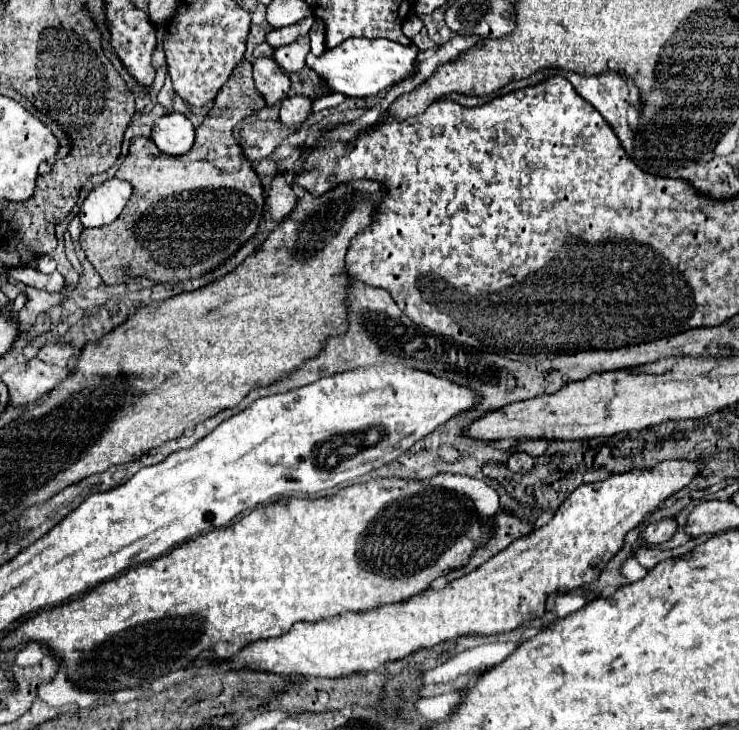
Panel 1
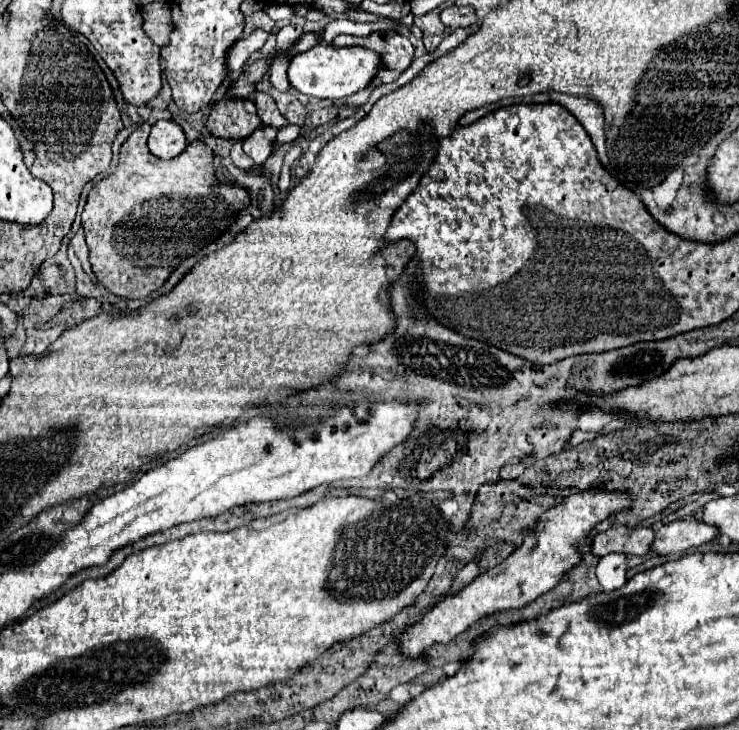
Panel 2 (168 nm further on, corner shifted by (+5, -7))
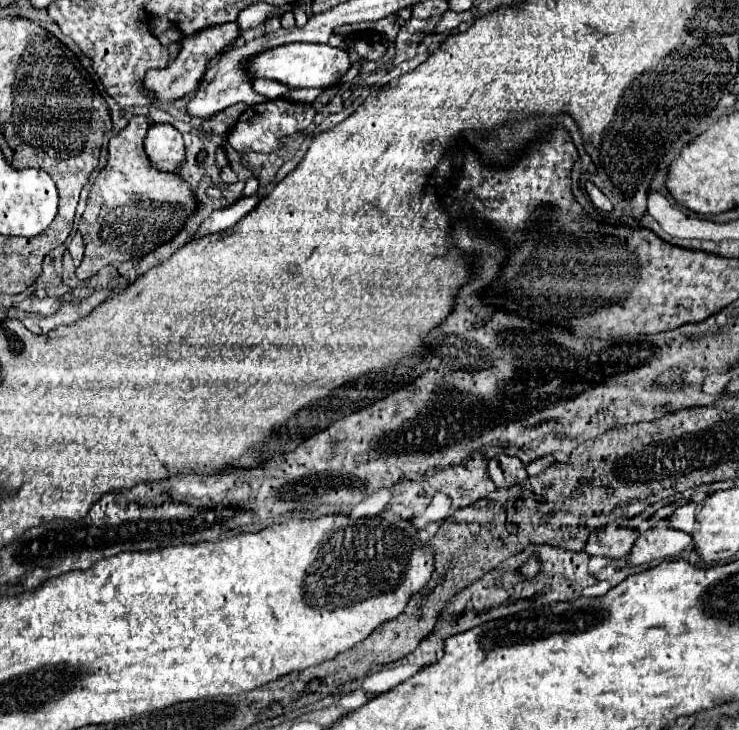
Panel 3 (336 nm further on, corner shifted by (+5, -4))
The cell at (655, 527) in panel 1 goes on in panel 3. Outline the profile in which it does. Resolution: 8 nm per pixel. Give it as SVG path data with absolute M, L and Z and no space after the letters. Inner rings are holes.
M602 526L602 528L596 528L590 532L584 552L588 556L622 558L630 552L636 538L638 538L638 532L634 532L634 530L620 530L616 526L610 526L610 528Z

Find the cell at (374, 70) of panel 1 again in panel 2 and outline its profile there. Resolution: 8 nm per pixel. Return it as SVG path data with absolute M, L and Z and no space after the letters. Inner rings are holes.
M316 45L316 49L308 49L292 57L288 67L290 85L310 97L318 99L346 99L362 89L366 89L382 69L382 57L366 47L334 47L334 45Z

